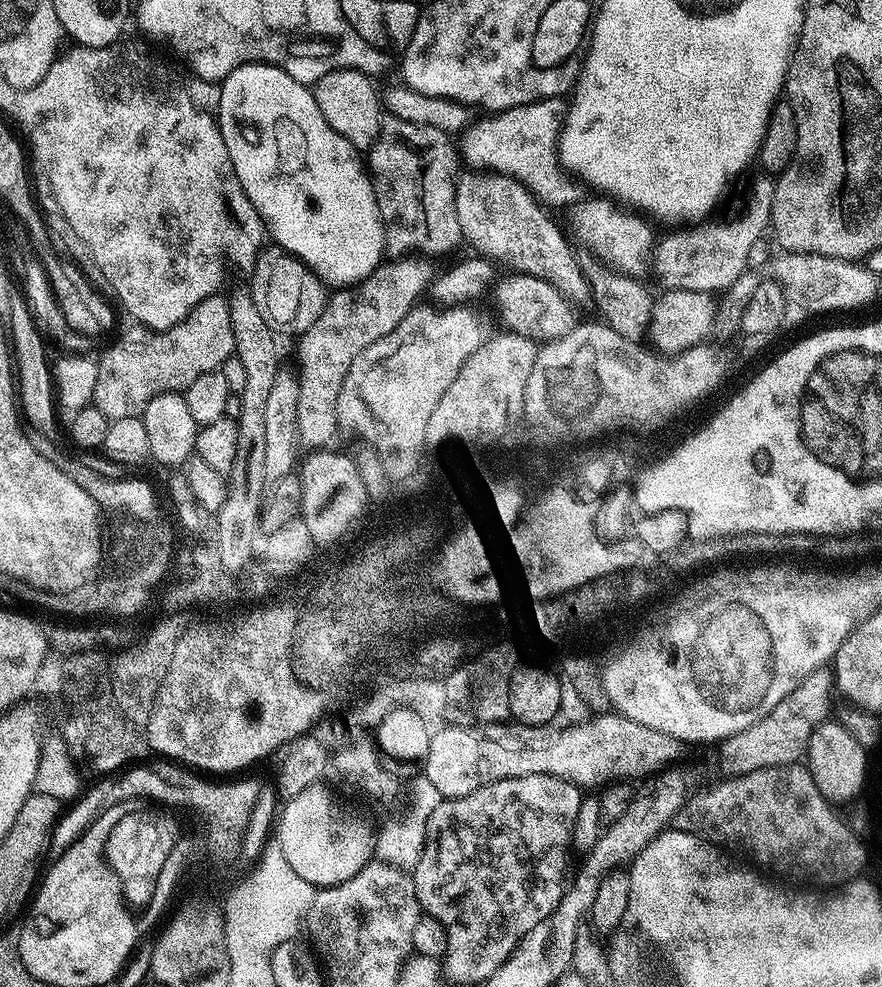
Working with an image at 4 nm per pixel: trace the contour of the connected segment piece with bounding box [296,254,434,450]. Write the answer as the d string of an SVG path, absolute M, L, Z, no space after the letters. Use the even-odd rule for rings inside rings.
M416 254L381 262L367 278L359 280L357 284L337 287L329 295L322 314L318 314L318 318L306 331L299 333L297 340L300 341L296 344L296 360L300 363L300 368L298 367L300 385L298 386L298 406L296 407L296 442L301 449L324 450L331 445L328 443L331 442L332 435L338 432L336 418L338 394L342 390L346 370L350 370L350 362L354 362L354 358L358 354L362 354L362 350L366 350L366 346L370 346L374 342L378 342L378 338L390 334L390 330L394 330L394 326L398 326L398 322L402 322L402 318L406 318L406 314L417 307L419 300L416 299L423 292L425 295L429 291L434 279L432 264L431 259L421 258Z

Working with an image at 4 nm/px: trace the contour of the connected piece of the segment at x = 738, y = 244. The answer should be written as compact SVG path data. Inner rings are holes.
M768 174L760 175L762 176L748 188L748 201L745 202L740 216L733 220L708 218L703 222L669 231L672 233L663 237L664 256L660 256L660 260L664 260L664 268L660 268L659 279L664 283L665 289L683 288L688 284L688 291L713 294L712 292L720 292L739 282L740 275L748 268L750 246L762 239L772 223L776 180Z

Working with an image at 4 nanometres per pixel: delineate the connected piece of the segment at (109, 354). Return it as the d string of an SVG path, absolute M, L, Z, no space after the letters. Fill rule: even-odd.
M220 294L207 296L180 323L165 332L132 326L129 332L122 333L98 356L92 404L102 410L108 421L120 416L140 416L150 398L163 392L183 393L198 374L217 371L235 351L227 299Z

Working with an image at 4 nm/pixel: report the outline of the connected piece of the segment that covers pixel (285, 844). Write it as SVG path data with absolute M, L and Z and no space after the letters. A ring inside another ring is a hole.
M323 783L311 784L281 807L276 845L304 883L314 888L348 881L371 861L376 830L360 814L338 802Z

